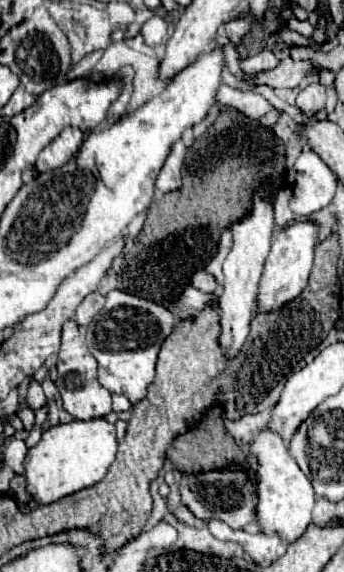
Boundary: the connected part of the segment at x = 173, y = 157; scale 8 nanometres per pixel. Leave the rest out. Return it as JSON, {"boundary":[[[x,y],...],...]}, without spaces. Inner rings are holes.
{"boundary":[[[176,141],[176,145],[172,145],[172,153],[168,155],[158,179],[156,179],[156,187],[164,193],[168,191],[174,191],[182,185],[182,179],[180,179],[180,167],[182,167],[182,161],[186,157],[186,145],[182,141]]]}

